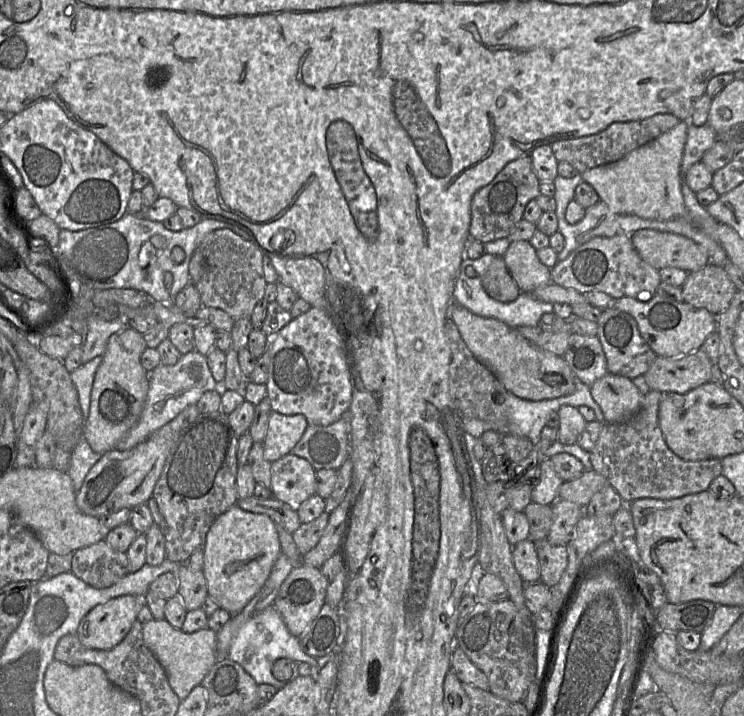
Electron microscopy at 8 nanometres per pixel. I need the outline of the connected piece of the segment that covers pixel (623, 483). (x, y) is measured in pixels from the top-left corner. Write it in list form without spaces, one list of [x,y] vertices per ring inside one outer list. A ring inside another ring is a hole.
[[[651,390],[631,419],[623,423],[604,423],[590,453],[592,469],[607,479],[625,503],[643,498],[671,500],[708,491],[712,481],[722,475],[721,460],[686,461],[667,446],[659,424],[662,397],[663,393]]]

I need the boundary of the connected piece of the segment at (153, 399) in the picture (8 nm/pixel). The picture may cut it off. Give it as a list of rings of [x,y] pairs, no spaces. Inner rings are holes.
[[[196,350],[182,355],[175,365],[160,364],[149,373],[149,390],[140,420],[115,449],[126,450],[137,446],[175,419],[188,406],[197,404],[204,393],[213,390],[223,392],[226,389],[214,379],[208,369],[206,356],[200,356]],[[198,366],[202,378],[198,378]]]

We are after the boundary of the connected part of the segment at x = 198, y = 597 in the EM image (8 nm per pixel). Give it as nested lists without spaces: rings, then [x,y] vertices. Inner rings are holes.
[[[183,564],[175,574],[178,581],[178,596],[186,609],[189,611],[201,608],[208,596],[207,582],[202,570],[194,570]]]

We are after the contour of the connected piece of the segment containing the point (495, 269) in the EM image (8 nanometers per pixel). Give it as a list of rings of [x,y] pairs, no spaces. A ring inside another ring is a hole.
[[[500,256],[493,258],[482,277],[482,285],[491,298],[503,303],[513,302],[522,293]]]

